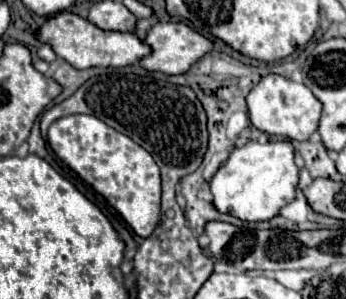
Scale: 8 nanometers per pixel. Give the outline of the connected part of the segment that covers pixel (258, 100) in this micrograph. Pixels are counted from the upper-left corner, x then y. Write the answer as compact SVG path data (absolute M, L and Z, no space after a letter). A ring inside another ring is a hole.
M267 75L261 79L259 85L251 89L247 95L247 107L249 107L249 117L251 123L267 133L267 135L277 135L285 137L291 141L305 141L311 137L311 133L317 131L319 127L319 117L321 117L322 103L305 87L303 83L295 83L287 77L281 75Z

